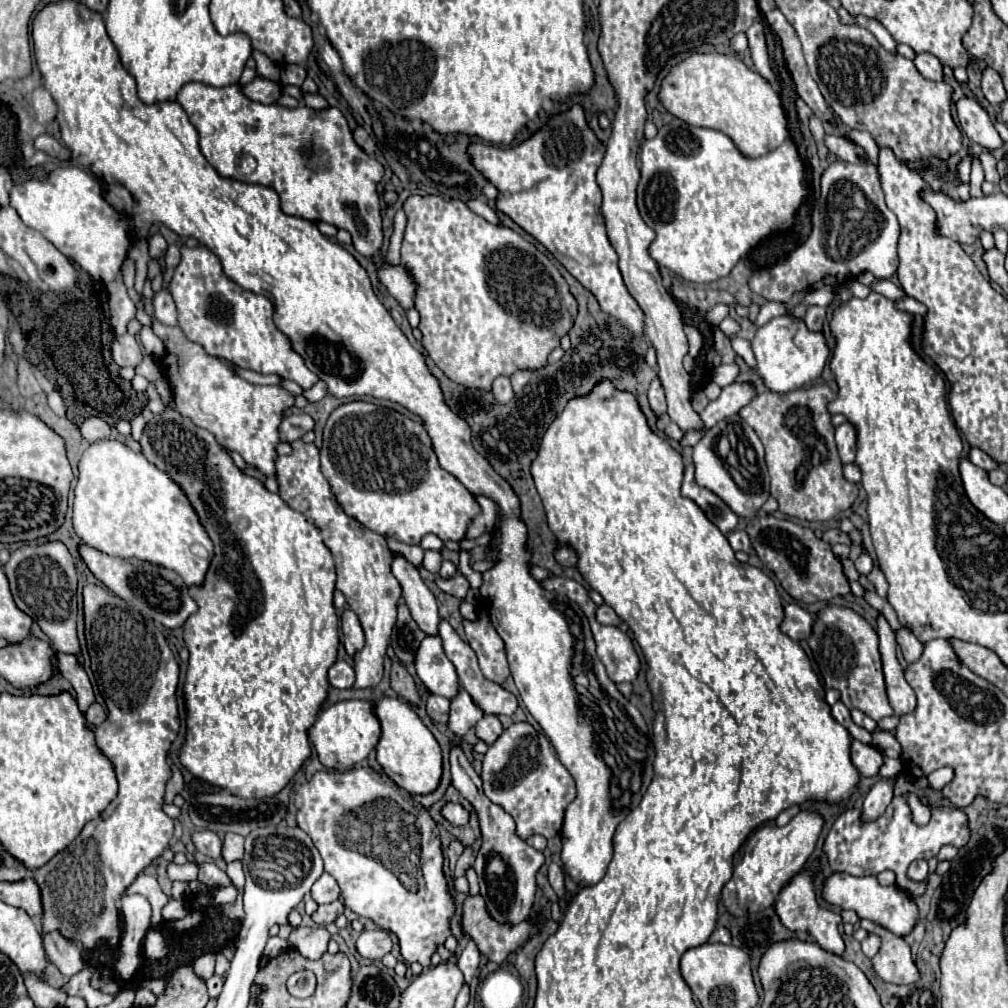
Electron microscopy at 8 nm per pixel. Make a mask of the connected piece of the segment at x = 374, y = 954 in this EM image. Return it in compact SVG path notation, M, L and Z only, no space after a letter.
M363 930L357 938L357 952L367 960L381 960L391 952L391 938L385 930Z

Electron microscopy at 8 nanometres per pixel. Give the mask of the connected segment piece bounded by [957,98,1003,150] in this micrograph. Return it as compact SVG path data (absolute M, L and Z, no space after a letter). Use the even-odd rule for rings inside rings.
M963 98L957 102L957 116L961 130L979 146L987 150L997 150L1003 146L1001 136L997 134L993 122L989 120L987 112L979 106L977 100L973 98Z

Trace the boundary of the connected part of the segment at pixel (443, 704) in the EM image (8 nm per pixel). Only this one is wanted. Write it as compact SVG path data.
M431 694L427 698L427 716L433 720L433 722L447 722L449 718L449 700L443 698L443 696L435 696Z

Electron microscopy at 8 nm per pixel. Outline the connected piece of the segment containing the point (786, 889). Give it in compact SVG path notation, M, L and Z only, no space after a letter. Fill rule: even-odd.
M815 860L811 864L811 872L797 872L789 884L785 884L777 896L777 902L775 902L775 912L781 920L781 924L791 930L791 932L807 932L815 944L819 944L823 950L831 952L831 954L837 954L841 956L843 950L845 950L845 944L843 944L843 938L839 934L839 916L831 910L825 910L817 904L817 894L815 894L815 884L813 884L813 872L817 872L821 868L819 860Z

